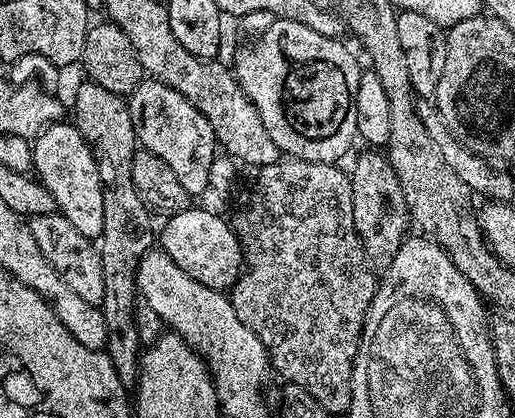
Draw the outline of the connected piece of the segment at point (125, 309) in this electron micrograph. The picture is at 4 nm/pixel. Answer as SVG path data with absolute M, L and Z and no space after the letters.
M82 81L82 84L78 87L78 92L74 95L74 116L72 116L72 122L74 128L80 133L80 137L84 137L88 149L92 149L92 157L96 161L96 169L100 169L100 181L102 182L102 192L104 193L104 229L100 236L100 254L102 257L102 272L104 273L104 293L102 294L100 306L102 316L104 317L104 325L106 326L106 345L104 350L106 354L110 356L112 365L116 369L116 377L120 377L123 387L130 389L138 382L138 360L141 359L144 350L140 333L136 333L136 321L134 320L134 304L139 302L140 299L138 293L138 266L142 258L146 255L146 252L151 250L156 243L156 223L154 227L153 221L150 220L150 218L152 218L152 212L150 208L146 206L146 202L140 197L140 193L136 193L136 185L132 185L132 157L134 156L136 148L139 146L138 135L132 125L132 113L130 112L129 102L127 102L123 96L111 93L109 89L104 89L104 85L96 85L89 81Z

